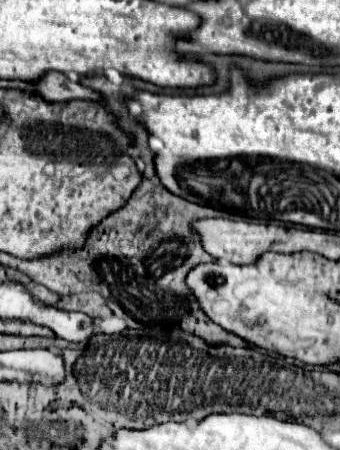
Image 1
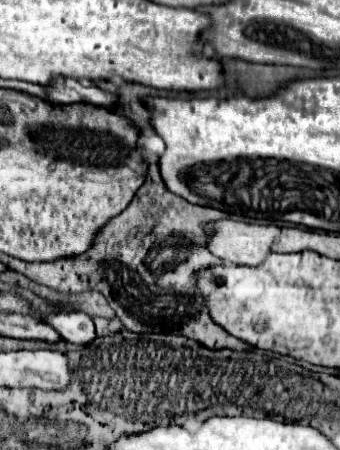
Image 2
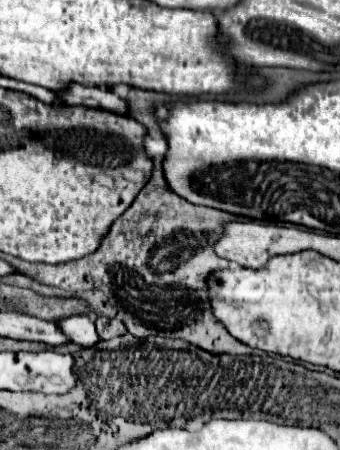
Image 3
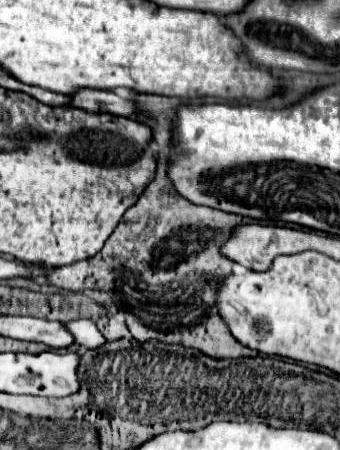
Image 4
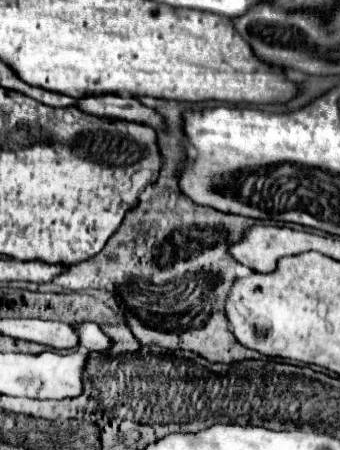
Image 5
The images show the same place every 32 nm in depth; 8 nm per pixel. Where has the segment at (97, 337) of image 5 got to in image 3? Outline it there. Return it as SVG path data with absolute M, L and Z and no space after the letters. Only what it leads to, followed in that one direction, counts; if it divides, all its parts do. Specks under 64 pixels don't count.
M68 316L54 320L54 324L58 324L58 328L70 338L70 342L78 346L94 346L100 340L90 316Z

